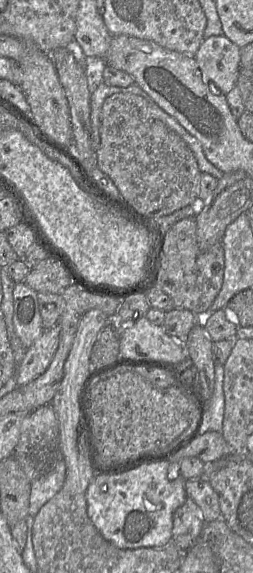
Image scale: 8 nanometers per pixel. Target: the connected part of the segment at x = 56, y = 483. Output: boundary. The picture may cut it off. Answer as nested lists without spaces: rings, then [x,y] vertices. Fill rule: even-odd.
[[[62,459],[50,473],[31,481],[29,515],[35,517],[41,507],[60,491],[65,478],[66,465]]]

